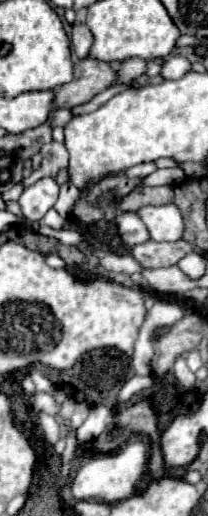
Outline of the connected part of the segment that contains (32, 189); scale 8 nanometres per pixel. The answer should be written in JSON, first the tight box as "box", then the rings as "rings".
{"box":[19,176,59,222],"rings":[[[49,176],[25,188],[25,192],[19,198],[19,206],[25,220],[39,222],[47,214],[47,210],[55,206],[57,198],[59,198],[59,184],[55,178]]]}

